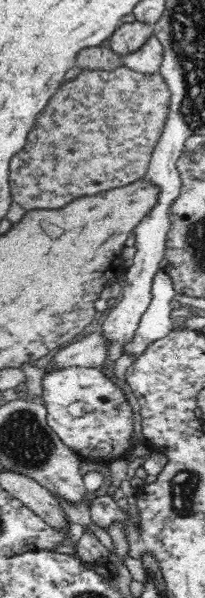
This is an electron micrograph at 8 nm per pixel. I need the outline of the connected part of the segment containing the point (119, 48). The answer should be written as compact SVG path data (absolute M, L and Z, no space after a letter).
M143 22L122 23L110 37L109 47L120 57L136 52L153 36L153 25Z

